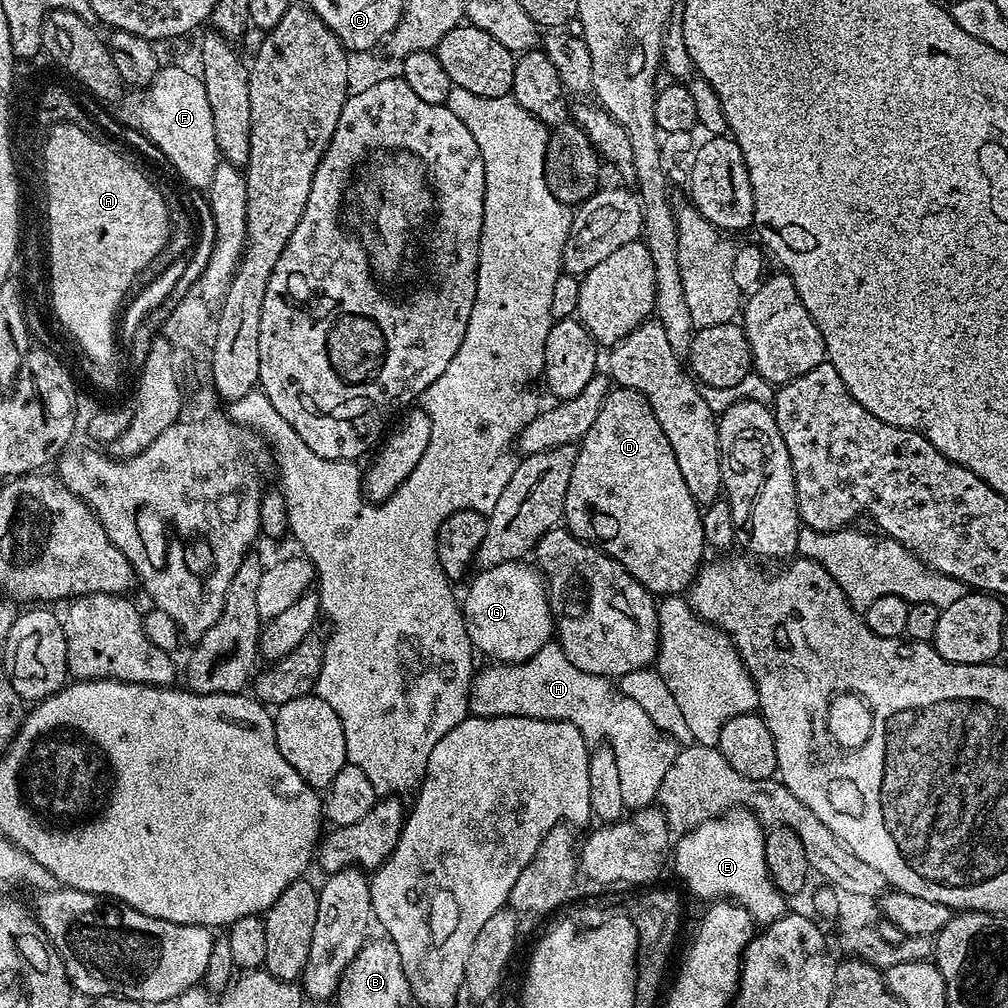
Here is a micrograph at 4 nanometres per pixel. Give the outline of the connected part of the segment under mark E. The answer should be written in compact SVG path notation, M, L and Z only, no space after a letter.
M747 810L725 812L715 820L707 820L691 832L681 835L674 844L674 864L680 880L703 902L730 900L740 904L757 925L773 924L778 917L785 915L784 901L786 896L776 888L772 874L767 866L766 850L764 849L765 829L754 813Z

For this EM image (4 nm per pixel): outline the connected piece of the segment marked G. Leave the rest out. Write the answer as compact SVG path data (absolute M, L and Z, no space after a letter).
M510 560L481 569L462 598L461 612L473 647L506 664L524 664L548 644L555 633L555 617L549 606L547 583L535 565Z

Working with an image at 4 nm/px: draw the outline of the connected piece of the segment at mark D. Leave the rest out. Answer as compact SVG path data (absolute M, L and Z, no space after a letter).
M613 387L604 400L598 418L594 418L594 426L590 426L584 439L579 441L574 462L574 474L570 474L570 490L566 490L563 523L572 535L577 536L580 540L585 540L588 544L593 544L594 547L603 550L610 558L617 560L646 591L657 597L684 594L691 589L697 572L705 563L706 541L702 508L690 494L690 486L686 486L686 478L682 478L682 470L678 470L678 458L674 458L674 450L670 446L670 442L666 438L666 434L662 434L662 426L658 422L658 418L654 418L654 410L650 410L650 402L646 402L646 398L638 390Z

